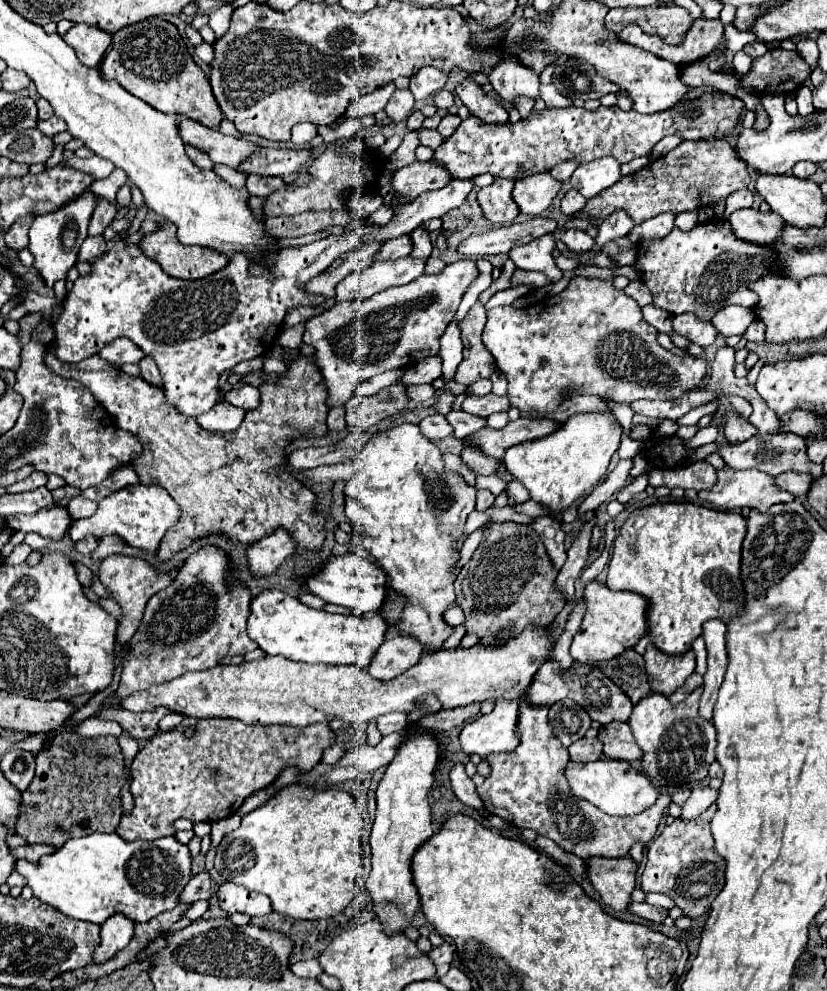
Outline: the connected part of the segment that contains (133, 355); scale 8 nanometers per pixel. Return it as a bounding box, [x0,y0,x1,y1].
[100,338,144,364]

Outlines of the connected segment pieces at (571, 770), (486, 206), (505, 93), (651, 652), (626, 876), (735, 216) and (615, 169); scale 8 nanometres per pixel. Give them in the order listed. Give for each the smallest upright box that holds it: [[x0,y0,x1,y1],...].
[[566,760,658,816],[478,178,518,224],[488,58,540,110],[644,642,696,696],[588,856,636,912],[728,208,784,244],[570,156,622,198]]

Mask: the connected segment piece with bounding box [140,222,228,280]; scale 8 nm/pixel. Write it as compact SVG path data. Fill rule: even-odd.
M160 222L156 232L150 232L140 240L140 248L148 258L156 260L164 268L166 274L170 274L174 278L182 278L182 280L200 280L204 276L210 276L210 274L222 270L228 262L228 256L220 254L218 250L208 250L204 246L180 244L176 238L176 226L172 222L164 222L164 224Z

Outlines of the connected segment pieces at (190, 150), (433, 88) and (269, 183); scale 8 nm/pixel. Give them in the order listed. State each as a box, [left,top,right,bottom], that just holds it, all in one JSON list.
[[186,146,214,170],[410,68,448,102],[246,174,284,196]]

